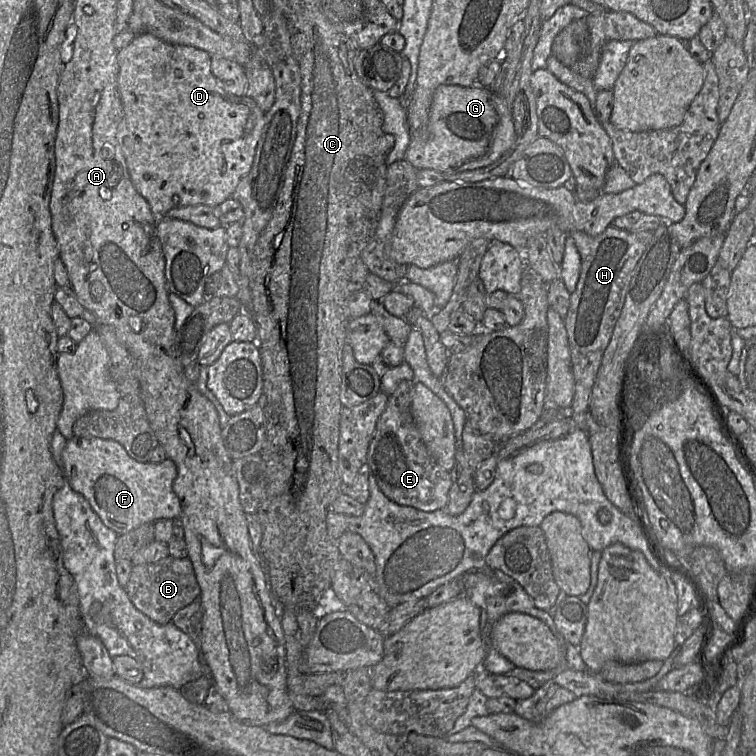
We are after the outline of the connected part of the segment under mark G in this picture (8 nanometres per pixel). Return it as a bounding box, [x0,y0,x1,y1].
[404,85,515,175]

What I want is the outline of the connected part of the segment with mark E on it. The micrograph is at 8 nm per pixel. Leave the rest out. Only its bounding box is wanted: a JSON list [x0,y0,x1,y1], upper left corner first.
[367,380,452,512]

